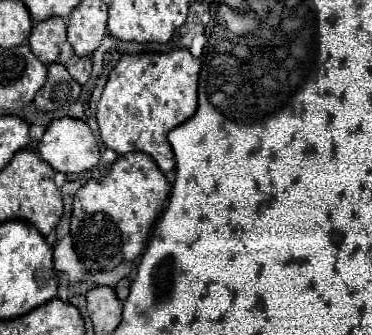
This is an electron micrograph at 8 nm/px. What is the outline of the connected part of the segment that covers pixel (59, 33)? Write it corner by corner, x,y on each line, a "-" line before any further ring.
56,16
36,22
28,38
28,44
34,56
46,66
58,60
58,54
64,42
66,42
66,22

